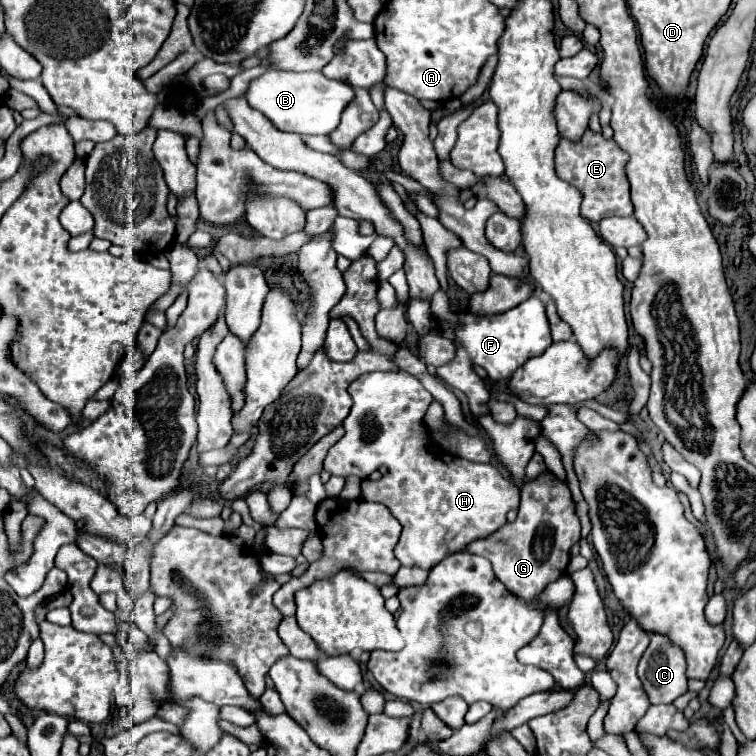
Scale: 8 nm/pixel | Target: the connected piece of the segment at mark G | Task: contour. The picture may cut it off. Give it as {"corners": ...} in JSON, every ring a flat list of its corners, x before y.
{"corners":[[550,470,538,478,524,482,520,490,520,512,514,522,508,522,496,534,472,542,466,550,490,560,496,578,510,590,526,600,532,600,538,590,566,572,570,548,580,540,580,518,576,502,568,486]]}

